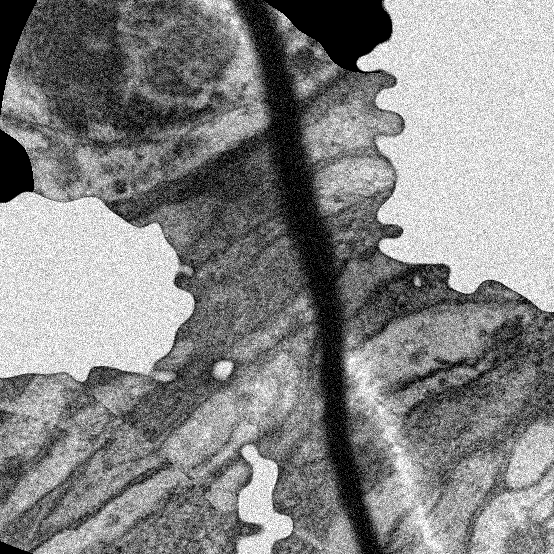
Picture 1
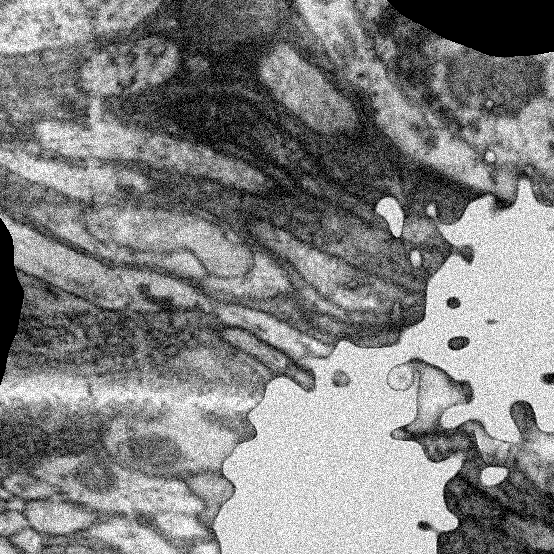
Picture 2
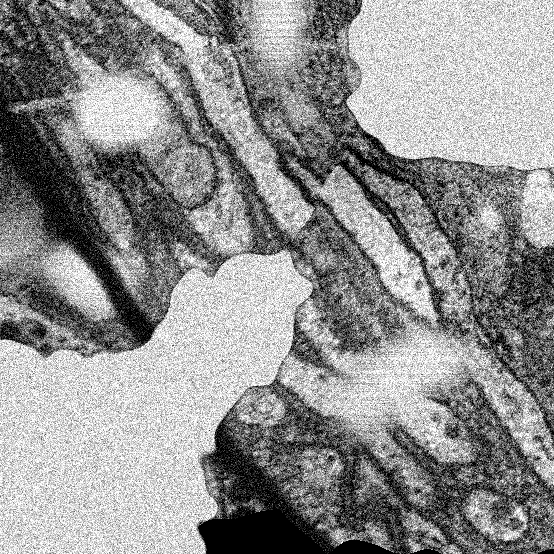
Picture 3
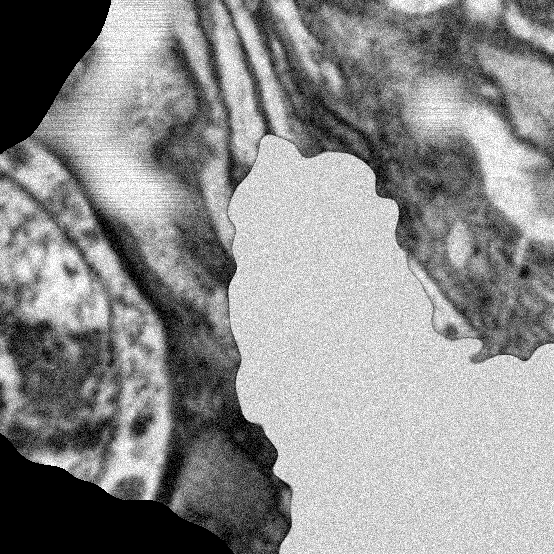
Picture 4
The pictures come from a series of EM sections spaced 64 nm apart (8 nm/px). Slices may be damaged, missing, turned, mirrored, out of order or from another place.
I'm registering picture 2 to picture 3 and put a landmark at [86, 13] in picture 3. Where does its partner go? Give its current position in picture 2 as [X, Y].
[13, 194]

